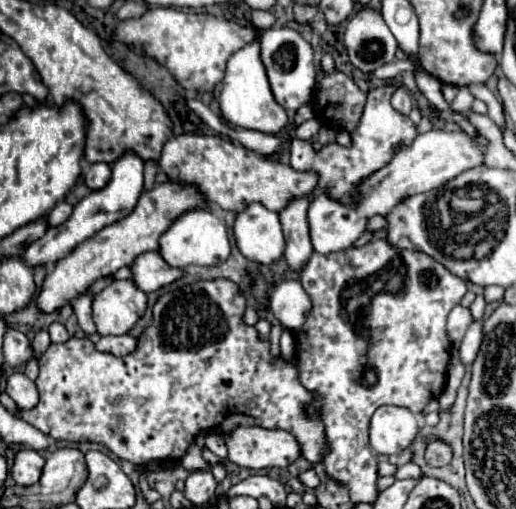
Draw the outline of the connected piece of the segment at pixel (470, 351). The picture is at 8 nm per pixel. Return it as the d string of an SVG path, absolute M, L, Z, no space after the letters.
M472 322L472 326L468 328L468 332L462 340L462 346L460 346L460 360L464 364L474 362L478 348L480 348L480 342L482 342L482 322Z

